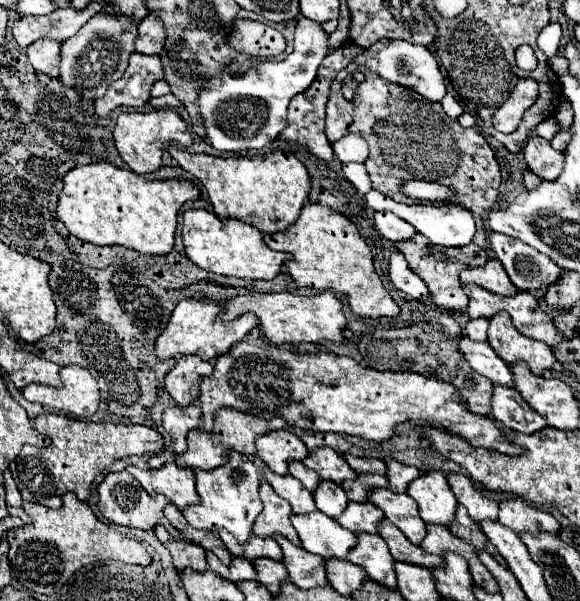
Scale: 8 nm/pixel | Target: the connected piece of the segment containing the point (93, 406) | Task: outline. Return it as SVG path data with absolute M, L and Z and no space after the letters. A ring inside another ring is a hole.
M65 366L59 374L63 378L61 388L47 388L39 384L27 386L21 390L25 400L43 404L53 412L89 420L99 408L99 388L95 378L91 378L81 366Z

